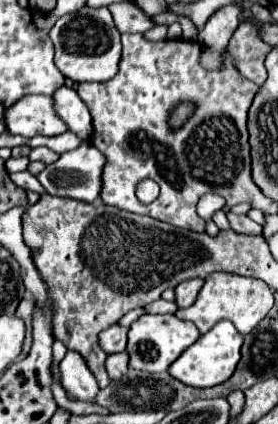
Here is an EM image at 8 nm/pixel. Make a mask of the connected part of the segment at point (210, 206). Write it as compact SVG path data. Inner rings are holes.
M206 193L200 201L198 201L198 215L202 219L210 219L214 211L222 209L226 205L226 201L220 197L220 195L214 195L214 193Z

